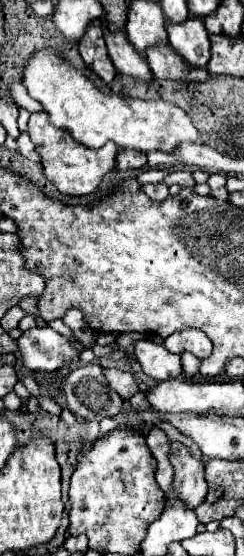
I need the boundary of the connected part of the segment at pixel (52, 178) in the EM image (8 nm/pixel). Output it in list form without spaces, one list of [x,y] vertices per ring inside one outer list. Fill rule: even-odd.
[[[44,111],[32,113],[30,121],[28,121],[28,135],[32,139],[32,143],[36,145],[36,151],[40,155],[42,167],[44,167],[44,175],[46,179],[62,193],[62,195],[90,195],[92,191],[96,191],[96,187],[100,185],[102,177],[114,169],[116,165],[116,143],[108,141],[104,147],[100,149],[88,149],[80,143],[76,143],[72,139],[70,133],[66,133],[64,129],[54,127],[48,121],[48,115]]]

